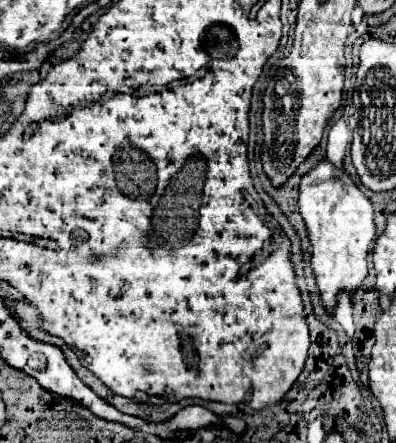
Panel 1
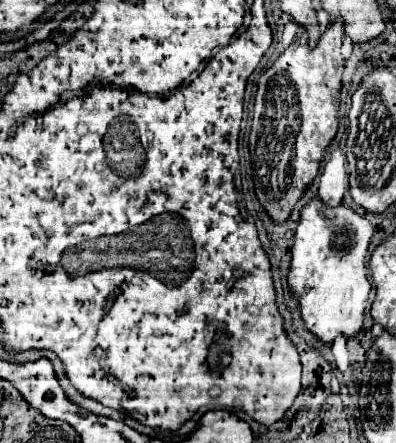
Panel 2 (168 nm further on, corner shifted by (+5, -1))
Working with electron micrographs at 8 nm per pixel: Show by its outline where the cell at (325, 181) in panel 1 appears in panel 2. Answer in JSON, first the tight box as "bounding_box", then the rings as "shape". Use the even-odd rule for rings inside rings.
{"bounding_box":[288,205,374,343],"shape":[[[306,205],[302,209],[294,235],[288,287],[290,293],[298,297],[302,329],[314,333],[322,343],[334,343],[338,335],[354,339],[362,331],[366,299],[372,289],[366,263],[372,233],[374,227],[344,205],[334,209]],[[322,213],[334,213],[340,223],[334,223],[334,219],[328,219]]]}

